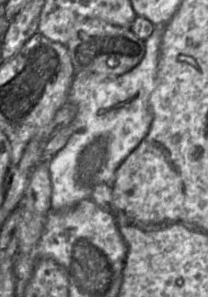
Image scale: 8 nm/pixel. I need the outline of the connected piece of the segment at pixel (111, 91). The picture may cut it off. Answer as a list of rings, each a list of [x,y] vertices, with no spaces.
[[[155,26],[154,32],[144,41],[143,59],[123,75],[104,77],[75,73],[68,98],[68,102],[77,107],[71,123],[73,133],[66,145],[48,161],[51,210],[69,210],[90,199],[96,185],[112,185],[118,167],[148,134],[153,121],[149,100],[156,80],[162,32],[163,27]]]

